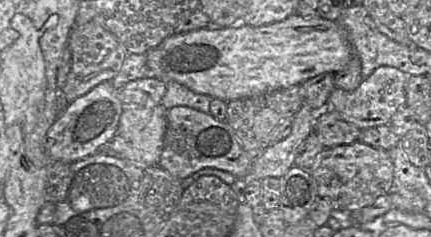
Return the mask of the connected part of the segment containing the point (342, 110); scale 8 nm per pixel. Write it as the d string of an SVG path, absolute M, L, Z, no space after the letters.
M380 66L367 78L362 79L357 88L351 91L334 89L328 98L327 106L337 112L342 120L354 124L359 129L388 125L397 109L406 105L405 84L407 76L397 68Z

